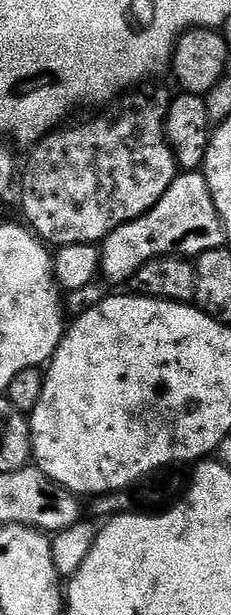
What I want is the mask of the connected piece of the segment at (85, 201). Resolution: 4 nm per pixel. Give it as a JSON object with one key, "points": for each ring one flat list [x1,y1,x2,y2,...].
{"points":[[154,89,150,94,138,92,142,91,130,91,125,95,119,96,113,103,91,112,94,114,91,117,84,118,79,125,67,124,65,127,55,129,52,133,47,133,37,145,29,150,30,158,26,161,26,170,23,173,21,170,20,173,20,185,22,181,22,213,26,216,24,218,25,224,33,229,46,242,47,246,61,247,72,243,98,245,112,231,116,231,116,227,120,227,148,211,152,211,152,207,156,207,156,203,160,203,160,199,164,199,164,191,168,191,168,187,172,187,172,183,178,178,180,166,174,154,174,149,170,145,169,139,166,138,166,116,170,110,172,93,169,93,166,89]]}

